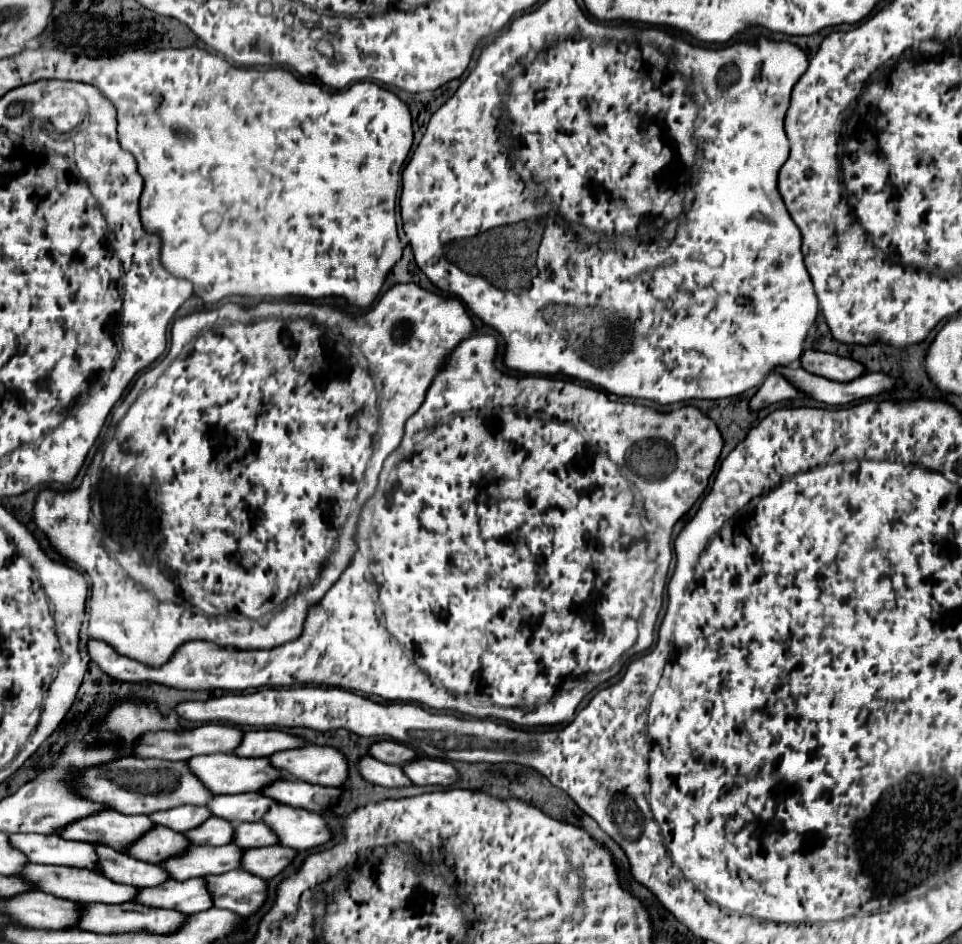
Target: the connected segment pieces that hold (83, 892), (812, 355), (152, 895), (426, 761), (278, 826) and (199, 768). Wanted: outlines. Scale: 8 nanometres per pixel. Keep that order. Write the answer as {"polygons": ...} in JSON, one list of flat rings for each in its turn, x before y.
{"polygons":[[[29,866,29,870,25,870,25,874,29,874,29,878,37,878,37,882,41,882,41,892,49,892,53,896,59,898,69,898,81,904,91,904,91,902,101,902,101,904,125,904,125,902,133,902,139,894,139,888,135,886,127,886,127,884,117,884,111,882,107,876,93,872,93,870,77,870,77,868,67,868,67,866]],[[807,350,801,356,801,366,815,376,823,376,835,382,849,382,867,372,865,366,853,358,841,358,837,354,825,354,817,350]],[[191,878,185,882,167,880,161,886,141,890,141,898,137,898,137,902,157,908,179,910,183,914,195,914,213,908,213,898,205,878]],[[427,756,405,764,403,770,411,778,411,782,419,786,437,786,437,784,451,786,461,778,459,772,449,762,427,758]],[[277,804,273,810,269,810,263,822,273,828,283,846,297,850,311,850,329,844,333,838,333,832,321,814,285,804]],[[209,754,191,758,189,768,201,778,201,782,215,794,241,794,241,792,261,792,269,784,285,778,281,770,273,768,269,758,243,758,235,754]]]}

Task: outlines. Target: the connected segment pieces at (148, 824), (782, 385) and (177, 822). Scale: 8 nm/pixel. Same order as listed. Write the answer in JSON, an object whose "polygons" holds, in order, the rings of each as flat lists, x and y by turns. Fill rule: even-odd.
{"polygons":[[[107,810,105,814,95,814,93,818,75,822,69,830,61,830,59,836,109,846,121,854,127,854,129,846,133,846,133,842,137,842,151,828,155,828,155,824,147,816,125,816,117,810]],[[773,372,773,374,769,374,769,378,765,378,759,392,751,398,751,408,759,410,773,402,791,400,791,398,807,398,807,394,803,390,799,390,793,382,789,382,783,374]],[[177,806,177,810,165,810,161,814,153,814,153,822,167,826,177,832,187,832,201,826,207,818,211,818,211,810,203,806]]]}

